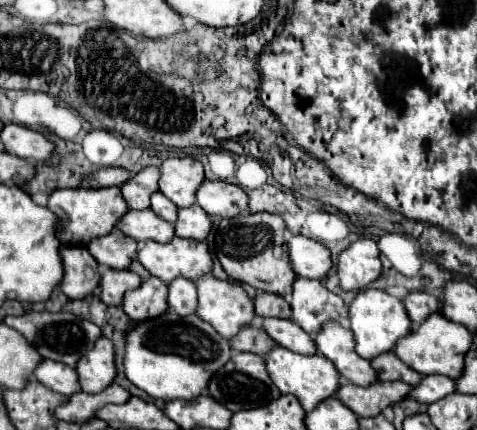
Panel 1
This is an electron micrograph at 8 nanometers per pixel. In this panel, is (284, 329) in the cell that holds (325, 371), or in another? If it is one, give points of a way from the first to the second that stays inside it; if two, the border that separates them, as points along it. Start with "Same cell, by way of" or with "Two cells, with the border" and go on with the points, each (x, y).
Two cells, with the border (274, 343), (281, 345), (282, 347), (285, 347), (286, 349), (293, 351), (294, 353), (299, 353), (300, 355), (317, 354)

